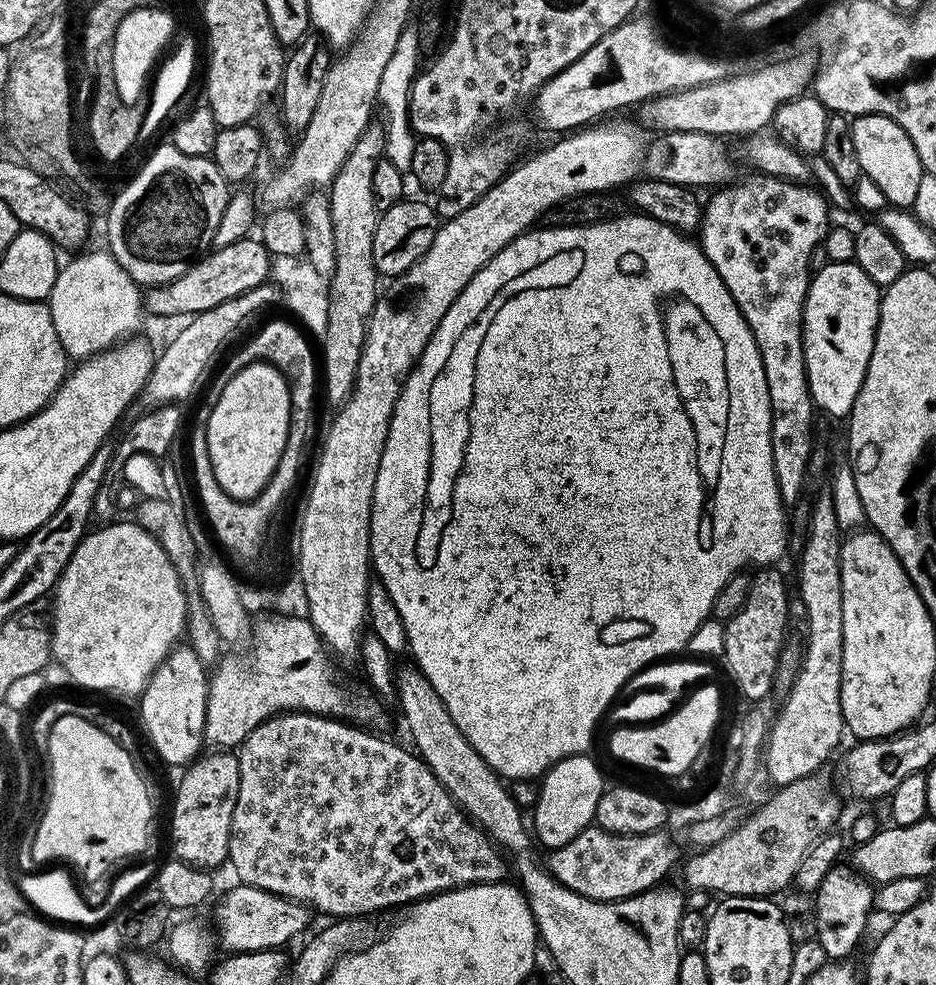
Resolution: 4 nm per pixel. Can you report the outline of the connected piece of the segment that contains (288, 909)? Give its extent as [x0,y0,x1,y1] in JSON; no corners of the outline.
[215,883,310,953]

